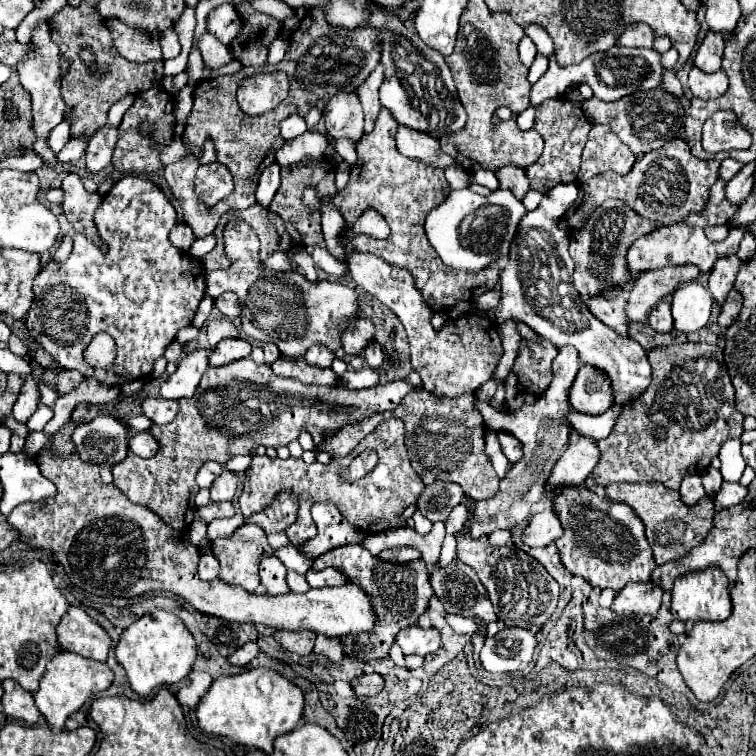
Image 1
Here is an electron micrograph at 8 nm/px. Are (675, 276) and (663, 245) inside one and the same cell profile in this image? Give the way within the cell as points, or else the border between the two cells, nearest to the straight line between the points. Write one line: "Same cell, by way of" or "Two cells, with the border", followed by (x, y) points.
Two cells, with the border (634, 276), (642, 271), (648, 271), (648, 269), (685, 264), (695, 265), (701, 273)

